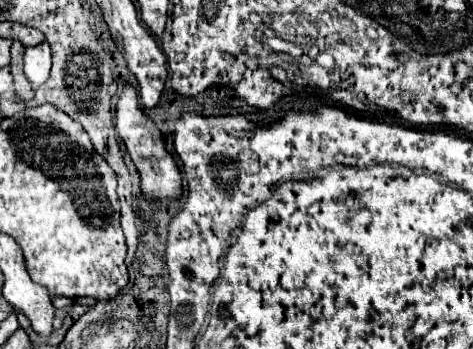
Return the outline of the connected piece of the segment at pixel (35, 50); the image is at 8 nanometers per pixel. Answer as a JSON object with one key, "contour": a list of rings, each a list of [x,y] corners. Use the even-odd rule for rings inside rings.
{"contour":[[[42,41],[40,45],[28,47],[24,55],[24,73],[30,79],[30,83],[36,87],[44,83],[50,77],[50,45],[48,41]]]}

